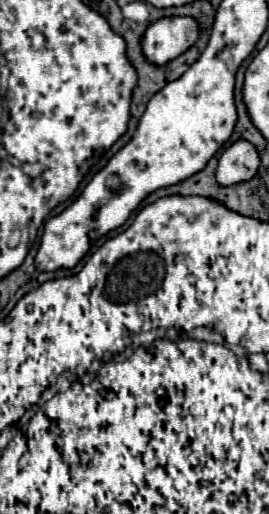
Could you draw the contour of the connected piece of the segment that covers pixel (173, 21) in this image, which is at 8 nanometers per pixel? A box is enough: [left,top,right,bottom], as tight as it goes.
[142,18,200,64]

